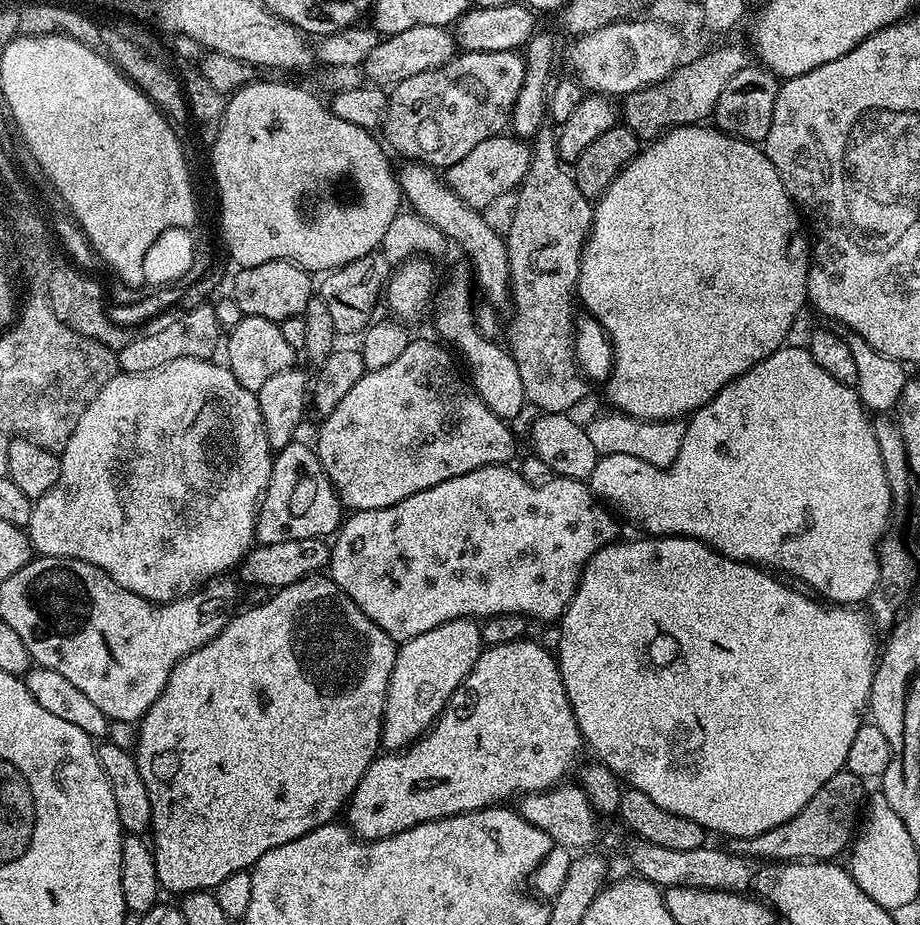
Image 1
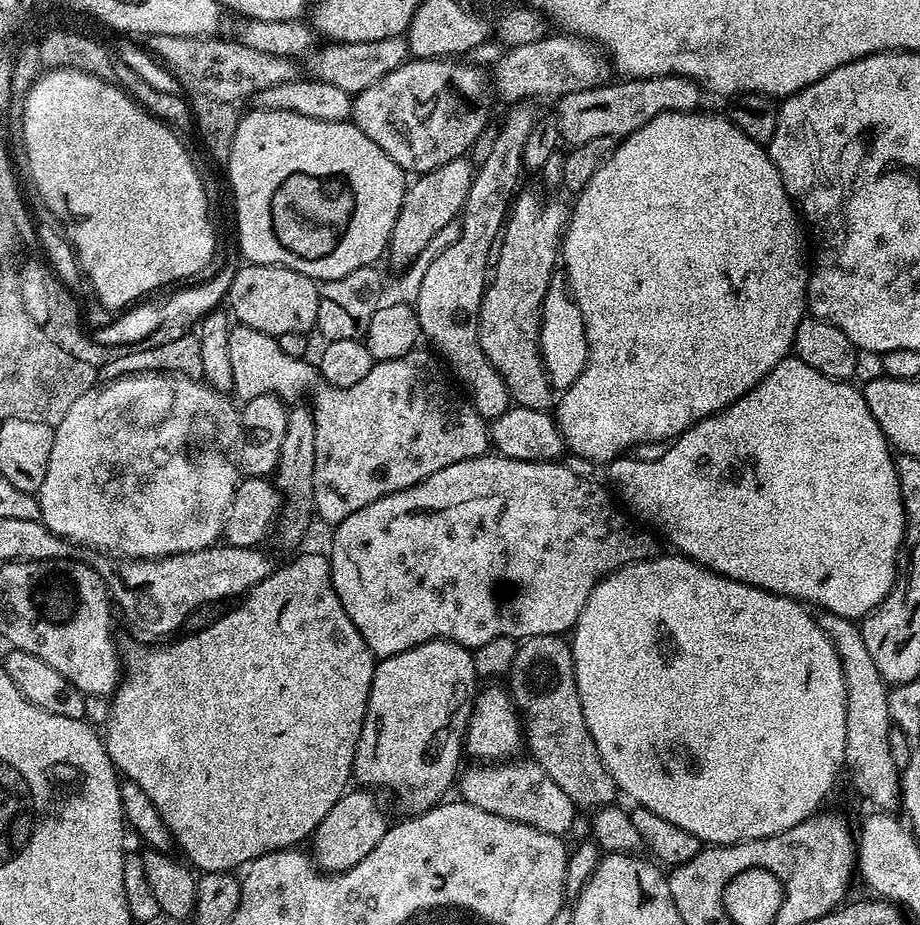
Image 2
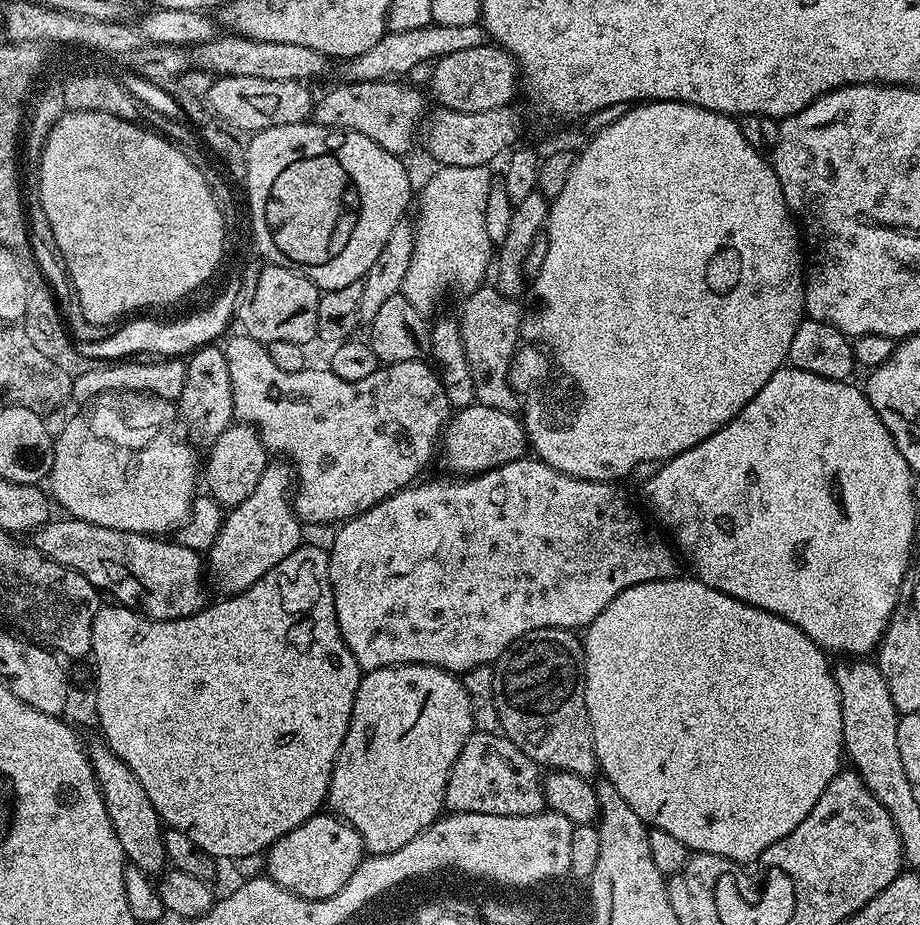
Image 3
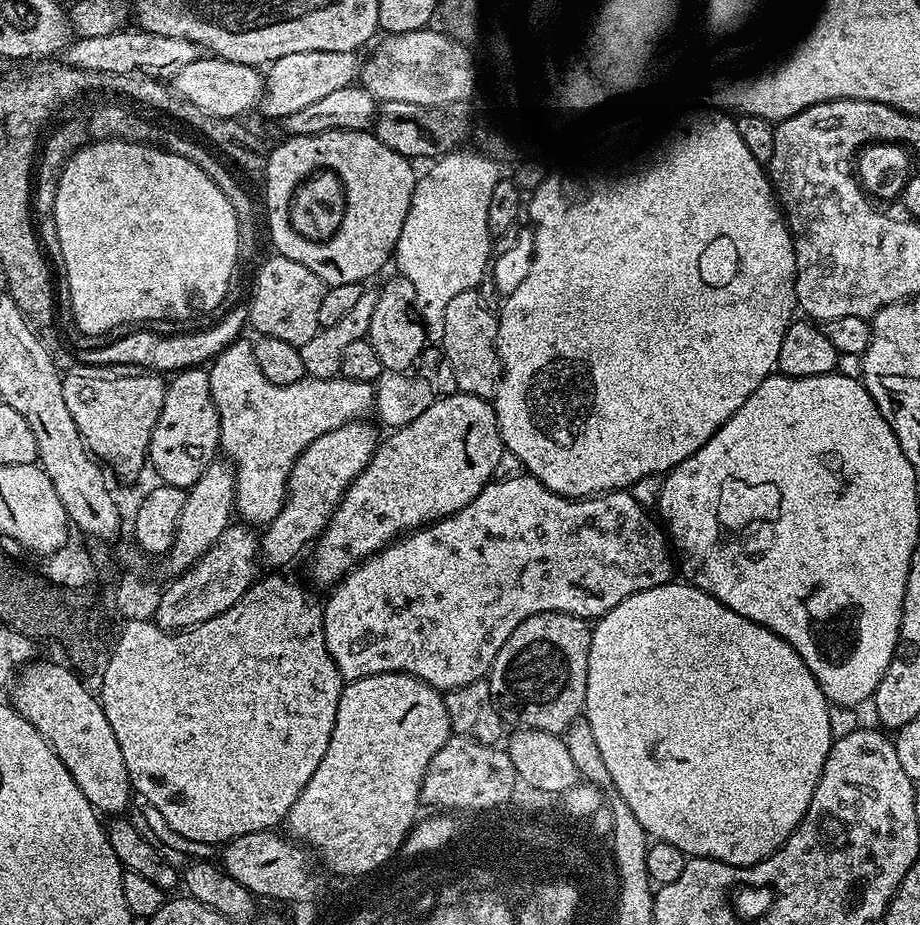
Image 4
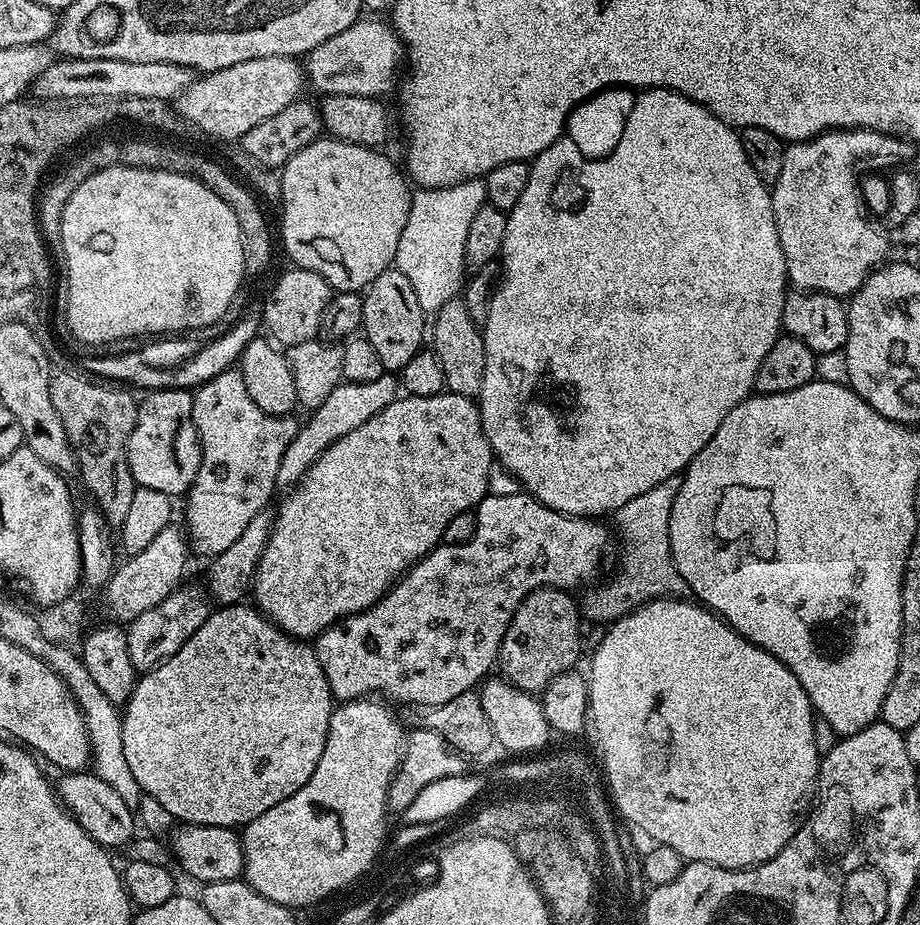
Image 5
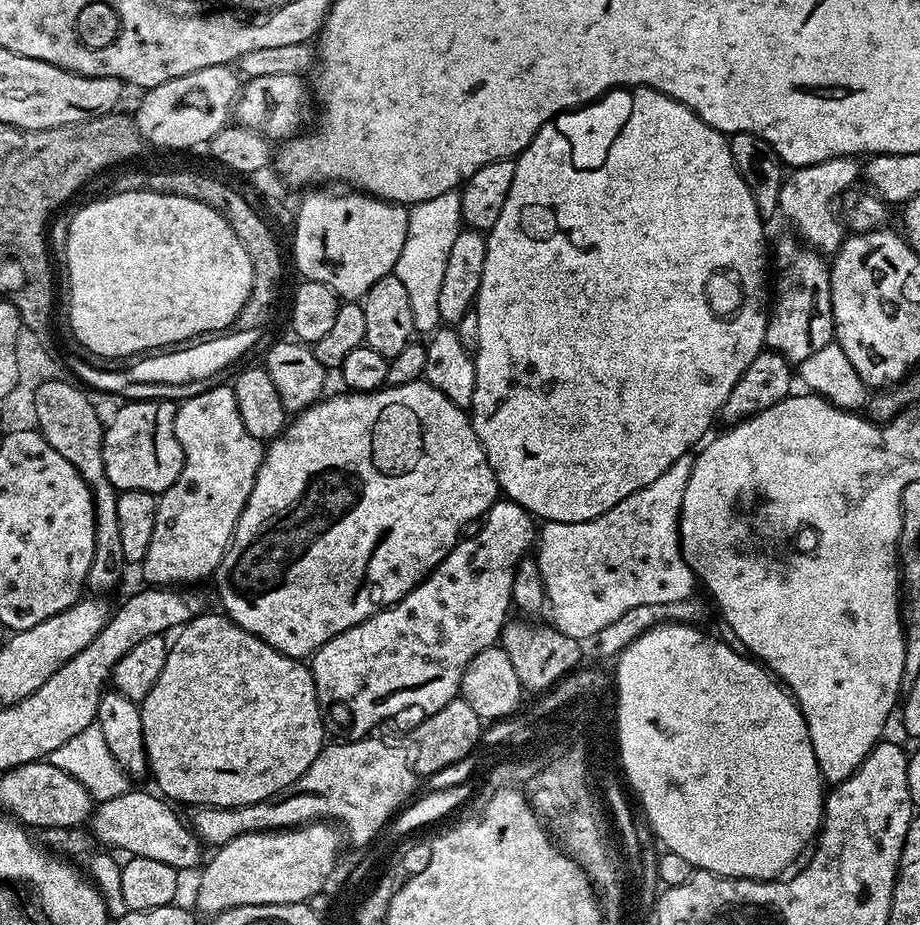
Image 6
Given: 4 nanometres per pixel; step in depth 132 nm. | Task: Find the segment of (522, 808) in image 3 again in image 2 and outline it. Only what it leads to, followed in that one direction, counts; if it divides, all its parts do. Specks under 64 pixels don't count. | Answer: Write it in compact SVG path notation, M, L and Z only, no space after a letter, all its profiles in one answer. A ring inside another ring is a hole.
M517 759L515 762L476 762L473 768L465 767L458 780L460 788L459 799L470 806L478 806L478 810L486 810L486 814L498 814L498 818L510 818L514 822L522 822L526 826L534 826L534 830L542 830L546 834L554 834L563 837L564 832L572 828L572 823L576 820L578 809L576 804L568 795L559 788L558 782L542 770L531 759Z

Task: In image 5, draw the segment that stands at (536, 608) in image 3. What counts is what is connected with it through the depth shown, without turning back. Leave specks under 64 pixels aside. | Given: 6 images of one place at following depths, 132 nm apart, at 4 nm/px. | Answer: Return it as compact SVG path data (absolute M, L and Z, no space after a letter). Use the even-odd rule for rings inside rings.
M523 490L508 492L505 496L495 496L495 494L485 496L476 505L474 509L475 516L476 533L465 544L441 543L439 546L433 548L427 556L422 557L418 563L413 564L384 593L383 598L376 604L371 604L366 610L355 612L352 616L345 616L344 619L336 621L325 632L321 632L319 636L315 637L314 647L316 649L316 657L322 666L322 674L326 674L326 682L330 686L332 695L337 701L362 700L371 697L373 694L379 694L389 701L401 700L404 704L428 704L427 706L435 706L450 702L450 698L458 698L458 694L473 691L491 673L488 672L491 668L493 671L500 654L502 638L514 618L514 610L518 610L518 606L531 592L545 586L563 588L565 590L573 590L572 588L580 587L580 589L583 589L597 579L595 576L600 572L600 563L603 562L604 551L608 548L608 528L599 519L567 516L558 510L550 510L545 504L538 502Z

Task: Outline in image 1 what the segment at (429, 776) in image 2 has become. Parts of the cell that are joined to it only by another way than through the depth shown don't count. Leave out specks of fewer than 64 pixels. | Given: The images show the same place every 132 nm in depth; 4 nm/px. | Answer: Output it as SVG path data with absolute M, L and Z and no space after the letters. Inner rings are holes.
M475 619L451 620L442 626L434 626L434 630L426 630L426 634L418 634L403 641L397 647L394 670L390 674L390 686L384 707L384 725L380 731L381 745L388 750L403 750L419 740L436 723L454 690L458 690L460 683L478 662L484 647L484 640L480 637L480 624Z

